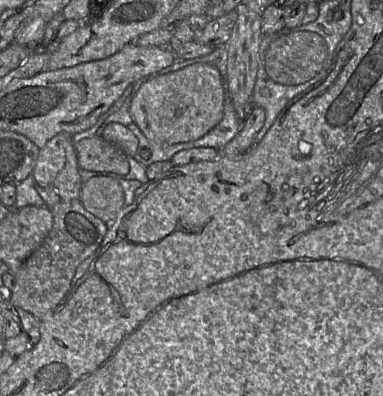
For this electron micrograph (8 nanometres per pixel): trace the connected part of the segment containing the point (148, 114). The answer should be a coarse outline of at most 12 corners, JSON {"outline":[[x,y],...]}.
{"outline":[[195,63],[144,83],[130,114],[150,141],[222,120],[226,84]]}

